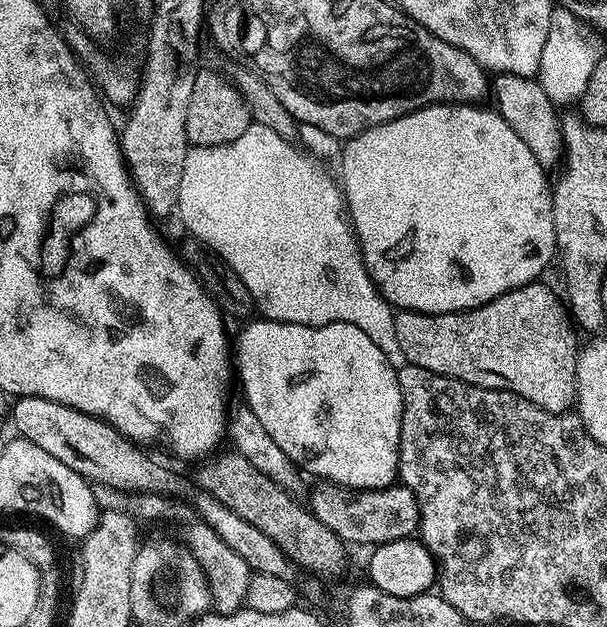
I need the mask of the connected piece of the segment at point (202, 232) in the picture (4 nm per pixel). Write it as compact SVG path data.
M249 125L246 133L234 141L217 147L192 147L188 152L186 161L182 165L182 181L178 189L178 216L184 222L187 234L191 238L199 241L207 250L214 255L219 255L238 277L242 277L242 285L250 289L255 306L259 314L265 319L273 319L279 323L297 323L298 325L310 325L311 327L321 327L331 323L349 323L358 325L382 353L386 353L386 361L397 369L405 366L402 348L398 345L398 336L394 333L394 321L396 320L394 308L391 303L380 296L376 289L376 282L370 277L370 273L364 264L364 255L360 251L360 244L356 241L356 233L352 229L351 222L346 214L346 204L337 180L328 176L328 171L316 159L311 159L308 155L303 155L298 148L292 144L285 136L274 133L274 129Z

